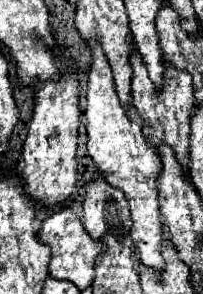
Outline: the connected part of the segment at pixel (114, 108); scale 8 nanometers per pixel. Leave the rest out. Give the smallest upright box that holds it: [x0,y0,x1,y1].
[86,41,164,269]

